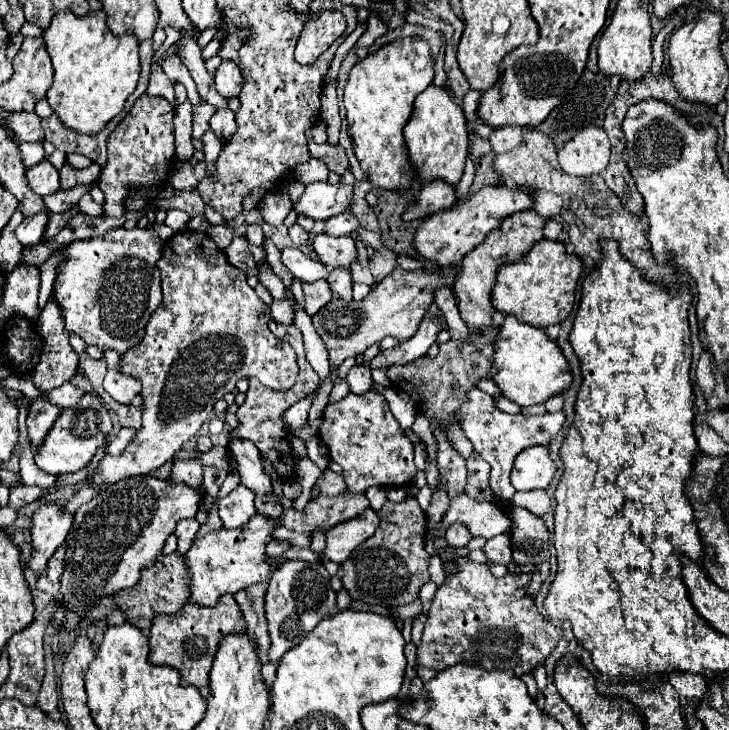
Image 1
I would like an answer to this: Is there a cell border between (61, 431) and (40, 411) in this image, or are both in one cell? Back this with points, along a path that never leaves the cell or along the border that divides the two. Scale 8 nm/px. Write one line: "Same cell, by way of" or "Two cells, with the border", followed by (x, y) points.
Two cells, with the border (34, 450), (39, 445), (42, 445), (47, 433), (51, 430), (51, 425), (54, 425), (54, 422), (60, 417), (61, 411)

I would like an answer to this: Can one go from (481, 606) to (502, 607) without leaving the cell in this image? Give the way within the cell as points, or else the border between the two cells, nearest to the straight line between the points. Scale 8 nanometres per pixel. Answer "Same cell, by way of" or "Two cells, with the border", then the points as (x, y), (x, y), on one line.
Same cell, by way of (487, 614)

